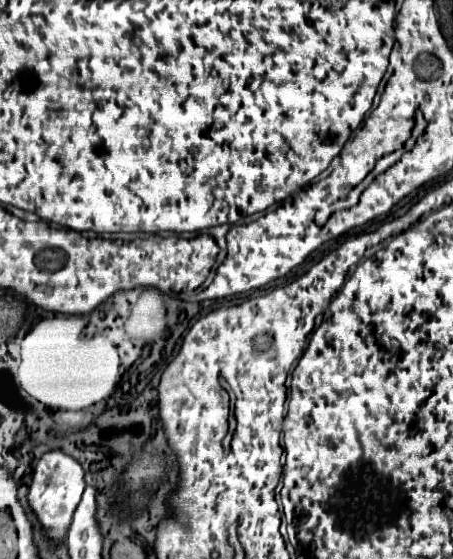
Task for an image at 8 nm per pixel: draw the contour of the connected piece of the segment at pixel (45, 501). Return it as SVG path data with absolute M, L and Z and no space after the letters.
M53 449L53 451L45 453L41 457L39 465L35 467L33 483L29 487L27 499L29 499L31 509L37 513L41 525L47 527L49 539L53 539L53 541L65 539L65 535L67 535L67 529L73 519L73 511L79 505L83 489L85 489L83 475L85 475L85 471L79 465L79 461L73 459L71 455L65 455L61 449Z

